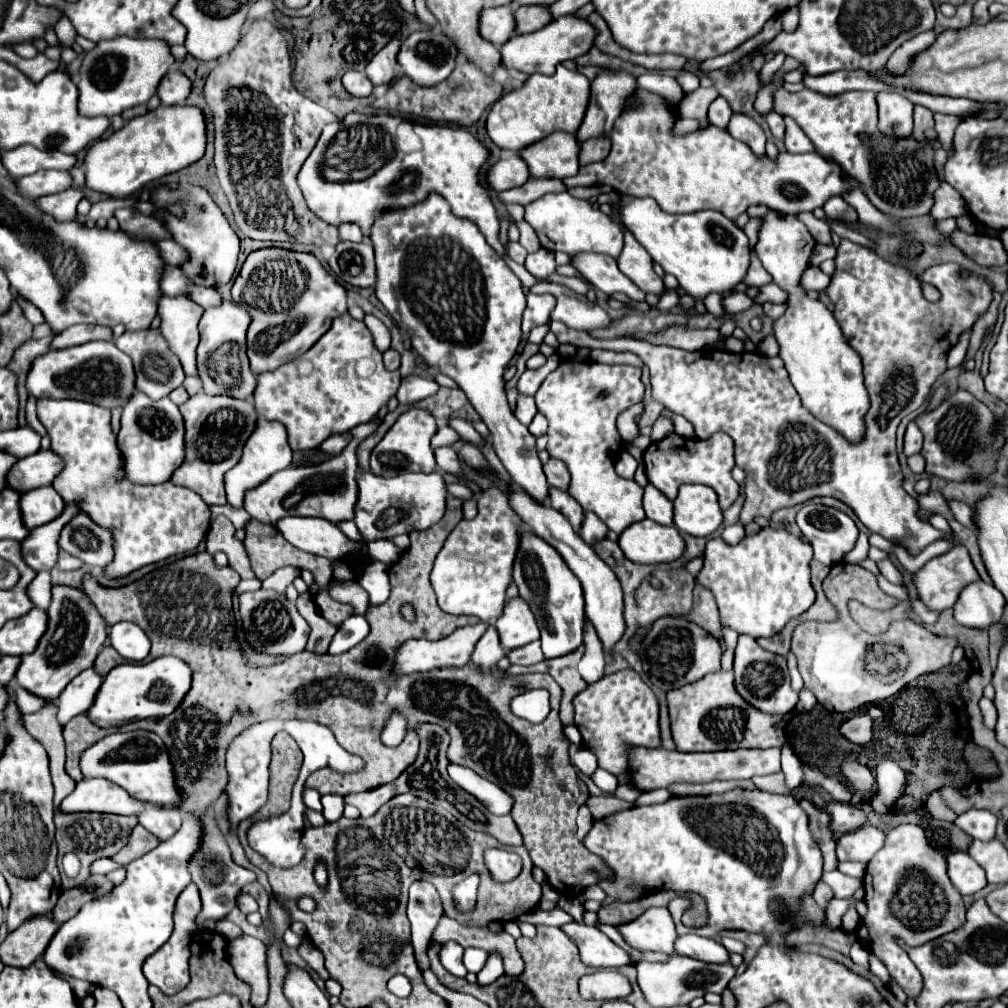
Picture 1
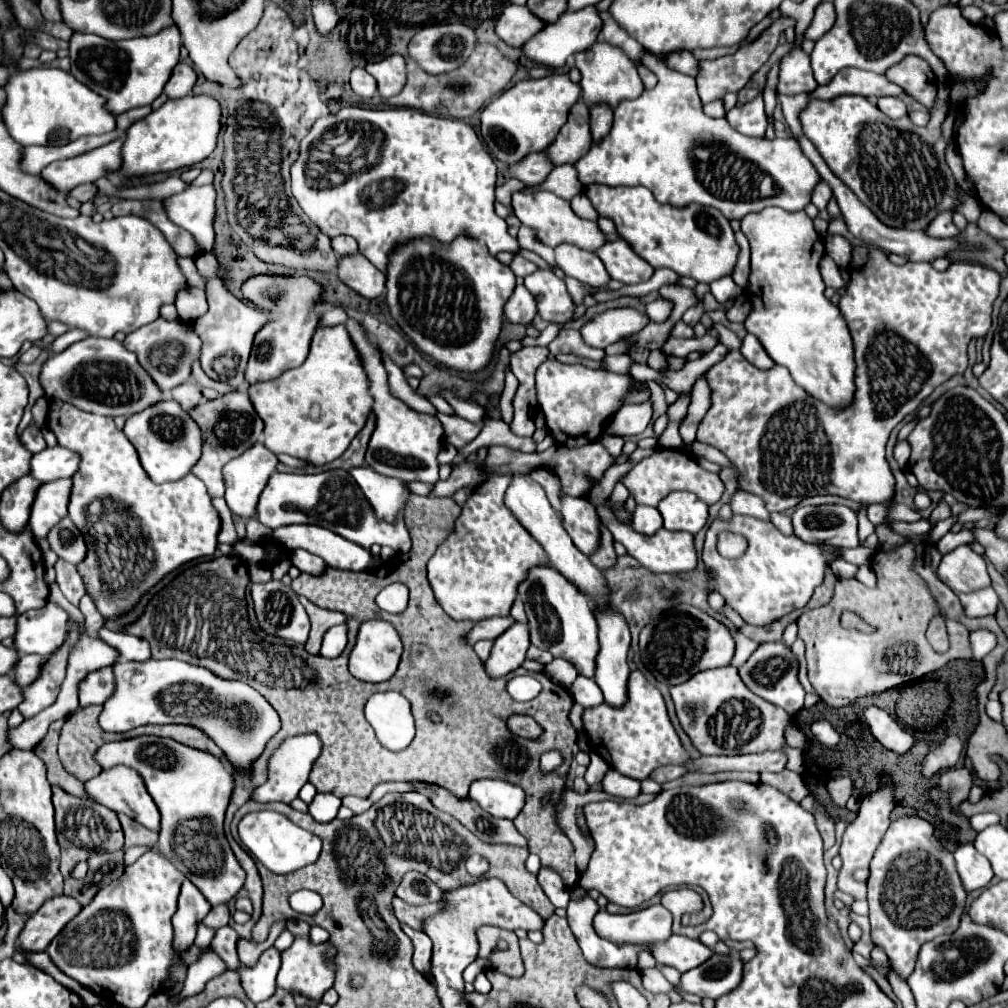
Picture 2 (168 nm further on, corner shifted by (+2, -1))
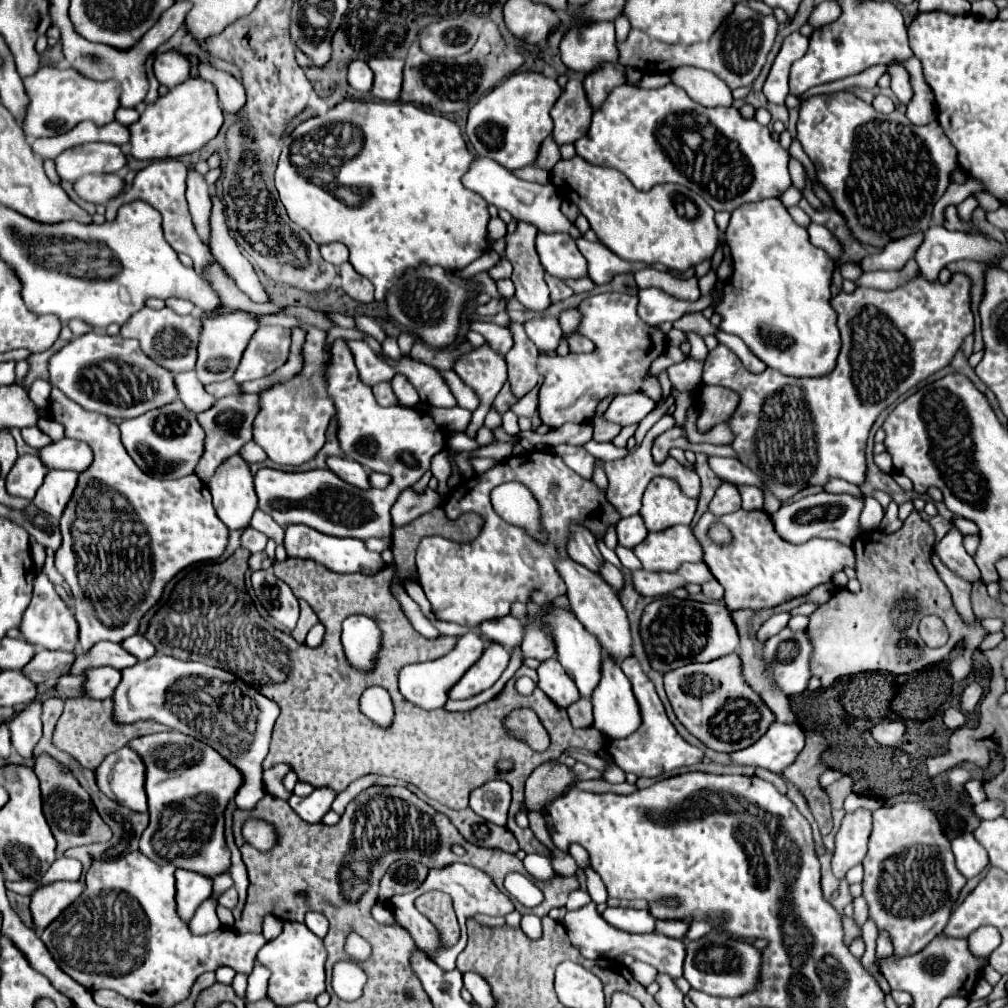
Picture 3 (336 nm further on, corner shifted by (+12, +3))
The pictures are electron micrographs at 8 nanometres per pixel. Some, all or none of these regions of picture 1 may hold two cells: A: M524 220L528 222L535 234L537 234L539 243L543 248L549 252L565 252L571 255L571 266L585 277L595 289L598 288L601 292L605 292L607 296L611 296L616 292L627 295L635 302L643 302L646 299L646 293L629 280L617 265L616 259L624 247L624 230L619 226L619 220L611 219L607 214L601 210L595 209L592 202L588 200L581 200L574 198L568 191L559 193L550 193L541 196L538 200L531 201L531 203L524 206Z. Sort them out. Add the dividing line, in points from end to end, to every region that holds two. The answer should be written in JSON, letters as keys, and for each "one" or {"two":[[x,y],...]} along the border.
{"A":{"two":[[571,255],[590,251],[610,255],[615,259]]}}

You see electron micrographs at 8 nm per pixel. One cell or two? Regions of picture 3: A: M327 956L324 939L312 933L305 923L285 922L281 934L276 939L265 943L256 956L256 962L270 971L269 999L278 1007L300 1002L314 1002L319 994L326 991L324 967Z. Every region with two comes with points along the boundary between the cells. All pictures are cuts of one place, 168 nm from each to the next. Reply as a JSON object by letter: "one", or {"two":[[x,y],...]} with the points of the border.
{"A":"one"}

